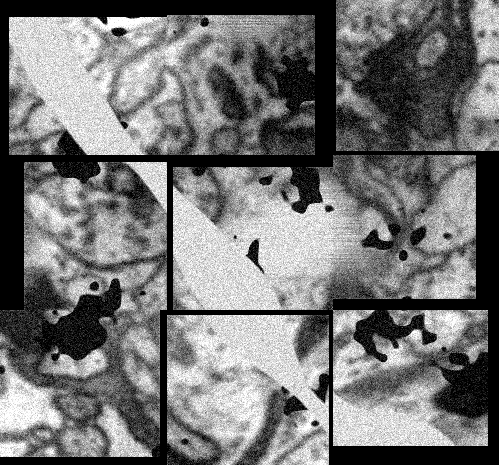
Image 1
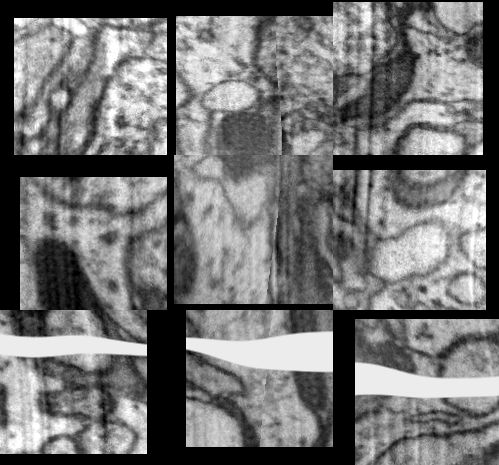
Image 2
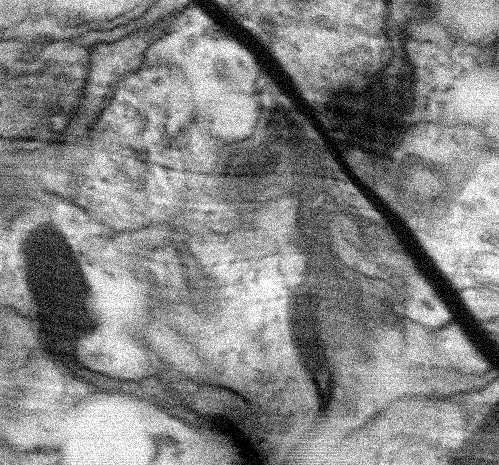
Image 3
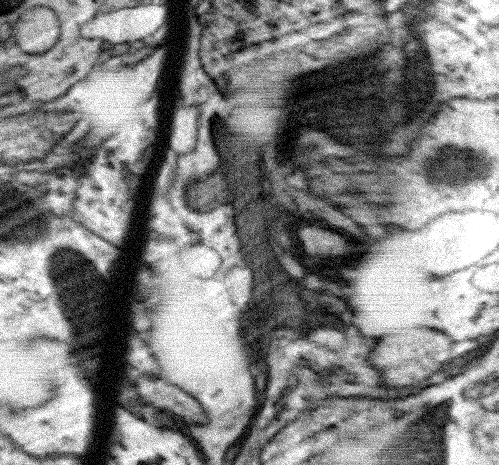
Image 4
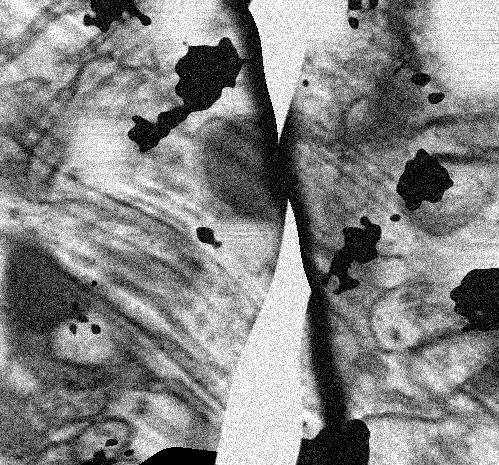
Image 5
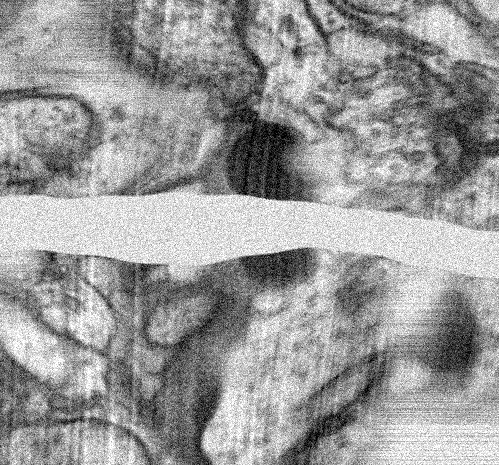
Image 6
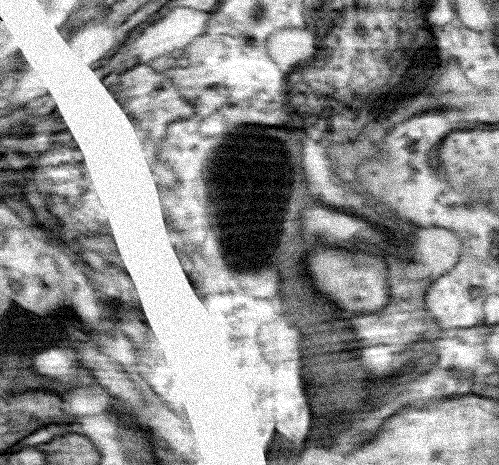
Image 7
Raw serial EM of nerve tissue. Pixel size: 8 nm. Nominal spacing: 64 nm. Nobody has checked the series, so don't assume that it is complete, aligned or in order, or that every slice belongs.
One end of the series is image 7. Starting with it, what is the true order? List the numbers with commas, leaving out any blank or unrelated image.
7, 6, 5, 2, 3, 4, 1

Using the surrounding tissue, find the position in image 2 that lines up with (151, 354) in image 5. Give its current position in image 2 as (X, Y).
(132, 363)

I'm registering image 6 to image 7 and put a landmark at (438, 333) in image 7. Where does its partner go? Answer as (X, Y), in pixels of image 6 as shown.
(107, 357)

